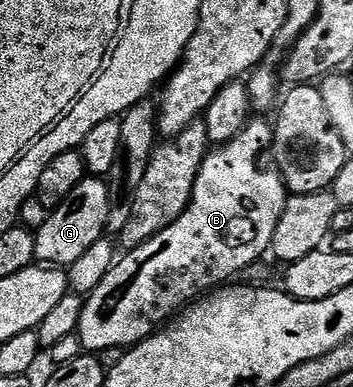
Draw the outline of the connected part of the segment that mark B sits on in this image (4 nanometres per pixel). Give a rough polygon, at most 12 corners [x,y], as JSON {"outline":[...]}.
{"outline":[[275,128],[214,147],[187,210],[88,293],[82,345],[130,349],[270,251]]}

